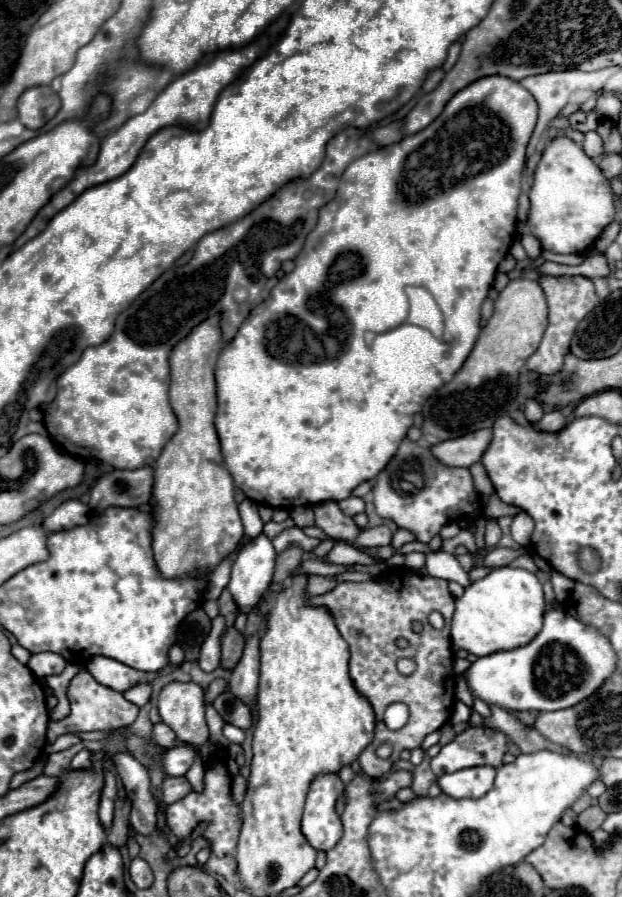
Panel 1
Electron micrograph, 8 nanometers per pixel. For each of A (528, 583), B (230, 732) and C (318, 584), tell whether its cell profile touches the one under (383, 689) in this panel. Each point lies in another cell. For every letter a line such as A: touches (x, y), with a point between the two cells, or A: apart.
A: touches (450, 626)
B: apart
C: touches (325, 593)

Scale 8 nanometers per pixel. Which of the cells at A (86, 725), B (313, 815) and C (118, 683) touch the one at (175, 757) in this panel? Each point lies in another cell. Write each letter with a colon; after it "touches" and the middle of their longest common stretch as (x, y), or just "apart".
A: apart
B: apart
C: apart

